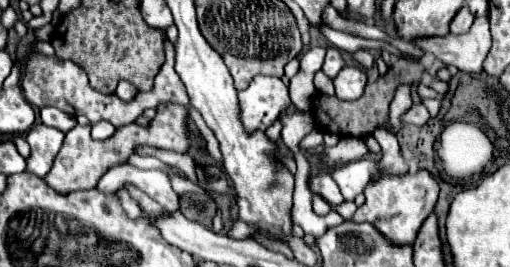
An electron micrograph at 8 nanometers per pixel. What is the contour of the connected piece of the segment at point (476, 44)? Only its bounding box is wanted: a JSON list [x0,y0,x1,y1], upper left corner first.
[416,18,490,74]

